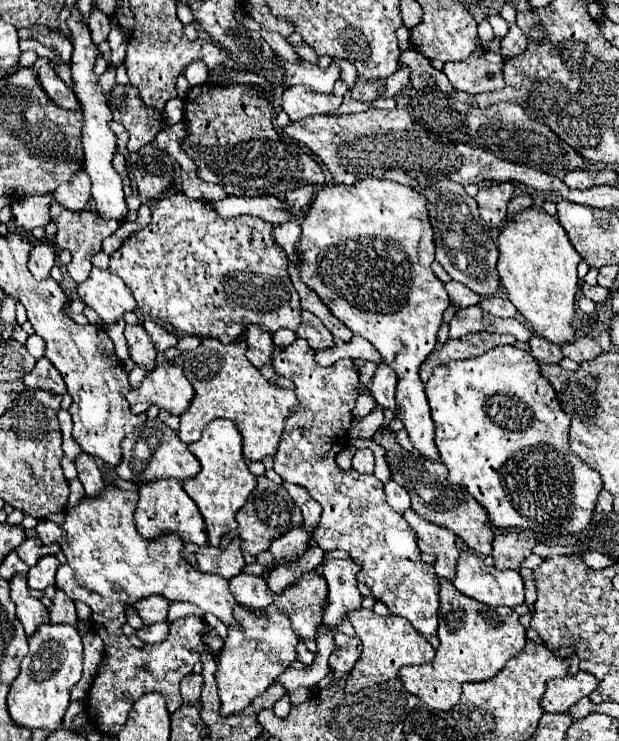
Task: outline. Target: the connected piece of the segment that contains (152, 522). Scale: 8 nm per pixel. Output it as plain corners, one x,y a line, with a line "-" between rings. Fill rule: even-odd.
158,479
154,483
146,483
140,487
138,491
140,499
136,503
136,513
134,513
134,521
138,527
138,533
148,539
154,541
162,535
174,533
178,535
184,543
194,543
198,547
208,547
206,541
206,523
202,521
202,515
198,513
198,507
194,505
194,501
188,497
188,493
182,489
182,485
174,479

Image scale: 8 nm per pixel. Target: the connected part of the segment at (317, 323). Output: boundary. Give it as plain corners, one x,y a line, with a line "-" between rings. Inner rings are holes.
302,311
302,323
296,329
298,337
304,337
312,349
330,349
334,347
332,333
324,327
324,323
308,311

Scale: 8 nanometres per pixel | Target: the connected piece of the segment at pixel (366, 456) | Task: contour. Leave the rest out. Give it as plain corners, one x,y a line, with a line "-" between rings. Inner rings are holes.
360,449
352,459
352,469
358,473
374,473
374,453
372,449

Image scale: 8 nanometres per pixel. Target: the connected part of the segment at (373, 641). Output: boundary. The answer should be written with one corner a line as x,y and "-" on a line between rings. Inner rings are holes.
356,609
354,613
348,613
348,619
356,629
356,635
360,637
364,651
356,661
354,669
350,671
350,677
346,681
346,693
358,693
364,687
372,687
388,679
394,679
400,667
404,665
422,665
434,659
432,645
402,617
396,615
380,617
368,609

